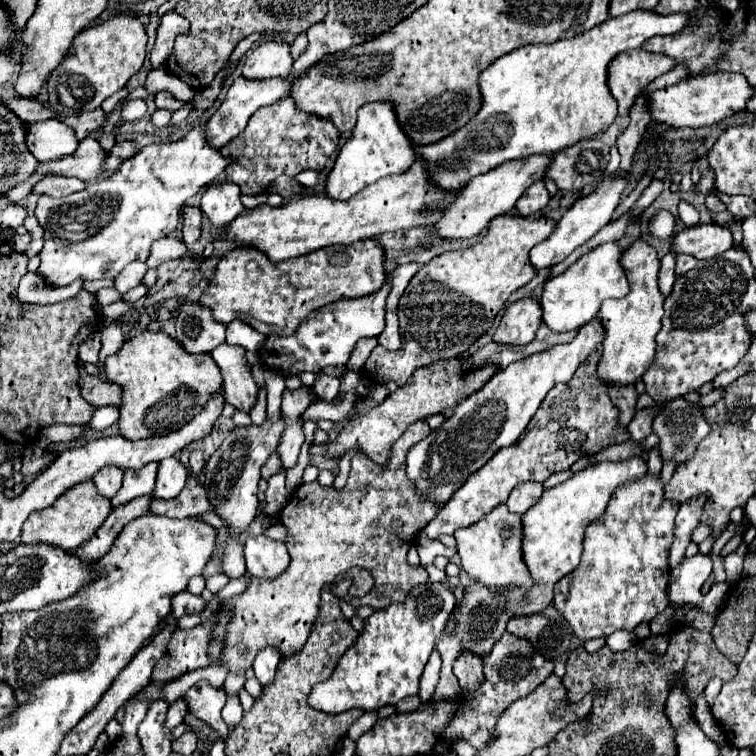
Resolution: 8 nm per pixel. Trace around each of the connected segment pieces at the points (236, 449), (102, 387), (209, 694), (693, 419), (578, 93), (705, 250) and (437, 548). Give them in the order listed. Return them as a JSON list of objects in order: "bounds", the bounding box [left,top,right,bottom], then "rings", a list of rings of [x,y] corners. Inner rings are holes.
[{"bounds":[203,418,283,578],"rings":[[[269,418],[265,420],[263,426],[251,426],[251,428],[235,428],[225,440],[223,444],[211,454],[211,458],[205,464],[205,480],[203,486],[207,490],[207,498],[209,504],[213,506],[213,512],[225,522],[231,540],[227,540],[225,550],[223,550],[223,574],[229,578],[239,578],[247,572],[245,568],[245,560],[243,560],[243,546],[237,540],[239,534],[247,532],[249,524],[253,522],[253,518],[257,516],[257,482],[259,482],[259,470],[261,466],[267,462],[269,454],[275,452],[281,432],[283,432],[283,418],[273,424]],[[231,442],[247,442],[247,444],[231,444]]]},{"bounds":[77,360,121,407],"rings":[[[77,360],[77,368],[79,368],[79,390],[87,402],[97,407],[109,406],[109,404],[119,406],[121,390],[117,388],[117,384],[113,386],[111,382],[89,376],[81,360]]]},{"bounds":[185,680,229,743],"rings":[[[199,680],[185,694],[185,702],[189,704],[189,710],[195,712],[197,718],[201,718],[217,731],[224,743],[229,736],[228,726],[221,716],[225,696],[227,694],[223,692],[223,688],[217,690],[207,680]],[[211,706],[215,706],[215,708],[211,708]]]},{"bounds":[653,398,709,462],"rings":[[[675,398],[667,402],[663,412],[655,418],[653,432],[659,436],[663,460],[673,458],[675,462],[685,462],[709,434],[709,424],[697,404],[691,406],[683,398]]]},{"bounds":[413,10,689,190],"rings":[[[637,10],[619,18],[609,18],[581,36],[571,36],[553,44],[523,46],[497,58],[493,64],[489,64],[489,68],[479,74],[481,108],[473,116],[473,120],[469,120],[469,124],[439,142],[413,148],[417,158],[421,156],[421,160],[429,168],[429,180],[433,184],[439,184],[439,188],[443,190],[459,190],[469,182],[469,178],[485,174],[503,162],[521,160],[533,154],[555,154],[567,146],[577,144],[579,140],[587,140],[605,132],[617,116],[617,102],[607,88],[607,66],[613,56],[629,48],[641,48],[641,44],[651,36],[673,34],[681,30],[687,20],[689,18],[685,14],[659,16],[655,12]]]},{"bounds":[671,224,733,260],"rings":[[[699,224],[693,228],[683,228],[675,232],[671,252],[689,254],[697,260],[719,256],[733,244],[731,232],[717,224]]]},{"bounds":[416,533,457,566],"rings":[[[423,533],[419,534],[416,546],[422,566],[432,564],[438,555],[445,554],[450,559],[457,553],[456,548],[446,547],[438,539],[429,539]]]}]

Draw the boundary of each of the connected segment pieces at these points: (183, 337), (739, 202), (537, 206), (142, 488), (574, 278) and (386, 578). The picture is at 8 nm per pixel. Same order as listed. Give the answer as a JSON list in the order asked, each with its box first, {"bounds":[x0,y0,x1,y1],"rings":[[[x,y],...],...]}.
[{"bounds":[175,304,225,354],"rings":[[[185,304],[177,316],[175,338],[189,354],[209,354],[225,342],[225,326],[217,324],[201,304]]]},{"bounds":[715,190,755,218],"rings":[[[715,190],[715,196],[721,198],[727,204],[727,210],[735,216],[747,218],[753,214],[755,204],[753,204],[753,200],[749,200],[749,196],[725,196],[725,194],[719,194],[717,190]]]},{"bounds":[515,180,549,216],"rings":[[[537,180],[537,182],[533,182],[527,190],[525,190],[525,194],[517,200],[517,204],[515,204],[515,210],[517,210],[517,214],[519,216],[535,216],[537,212],[541,212],[545,206],[547,206],[547,202],[549,202],[549,192],[547,192],[547,188],[545,188],[545,182],[543,180]]]},{"bounds":[111,464,157,508],"rings":[[[147,464],[141,470],[125,472],[123,484],[121,484],[117,496],[111,498],[111,506],[117,508],[117,506],[127,504],[139,496],[151,494],[153,486],[155,486],[155,476],[157,476],[157,464]]]},{"bounds":[541,242,629,332],"rings":[[[615,242],[601,244],[595,250],[583,254],[577,262],[573,262],[563,274],[551,278],[543,284],[541,308],[543,322],[555,332],[579,330],[583,324],[597,318],[599,306],[605,298],[623,298],[629,292],[629,284],[619,266],[621,248]]]},{"bounds":[221,420,437,674],"rings":[[[423,420],[409,426],[405,434],[393,444],[389,454],[389,464],[383,468],[375,466],[365,454],[357,452],[351,458],[351,472],[341,492],[335,490],[333,486],[325,488],[319,482],[301,484],[293,492],[289,504],[279,514],[279,522],[287,528],[285,546],[291,554],[291,564],[281,576],[277,576],[277,580],[251,580],[249,588],[243,594],[225,600],[225,606],[233,608],[233,620],[229,622],[227,628],[227,640],[225,640],[221,664],[229,666],[229,670],[235,674],[245,674],[245,670],[253,664],[255,654],[261,648],[275,646],[283,658],[291,656],[293,652],[299,652],[301,644],[305,644],[311,632],[313,620],[317,618],[319,594],[323,584],[333,584],[335,576],[339,576],[341,572],[353,566],[369,570],[375,578],[375,586],[367,596],[353,598],[355,608],[371,606],[375,610],[381,610],[393,602],[403,602],[405,596],[411,592],[411,588],[415,588],[421,582],[427,582],[427,572],[423,568],[413,568],[407,564],[407,550],[413,546],[413,540],[421,532],[421,528],[425,528],[435,518],[437,506],[433,502],[417,504],[417,498],[413,496],[413,488],[409,488],[407,484],[409,480],[405,480],[405,454],[421,438],[429,436],[429,432],[431,430],[427,422]]]}]

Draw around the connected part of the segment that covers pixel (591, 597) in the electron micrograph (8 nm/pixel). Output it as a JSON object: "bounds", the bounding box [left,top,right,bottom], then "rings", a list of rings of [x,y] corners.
{"bounds":[555,476,679,642],"rings":[[[643,476],[621,484],[605,510],[595,522],[585,530],[581,564],[555,584],[555,608],[571,624],[573,632],[585,642],[599,636],[609,636],[615,630],[633,630],[641,622],[651,622],[669,606],[667,582],[669,582],[669,548],[673,542],[673,522],[679,504],[669,502],[663,496],[663,482],[657,476]]]}

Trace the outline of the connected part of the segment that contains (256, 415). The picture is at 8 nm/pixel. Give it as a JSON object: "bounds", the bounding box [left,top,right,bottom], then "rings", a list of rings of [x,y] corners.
{"bounds":[250,388,267,425],"rings":[[[259,388],[259,394],[257,396],[257,402],[255,403],[255,406],[250,410],[250,417],[252,420],[252,423],[255,425],[261,425],[267,414],[266,414],[266,406],[267,406],[267,400],[266,400],[266,390]]]}

